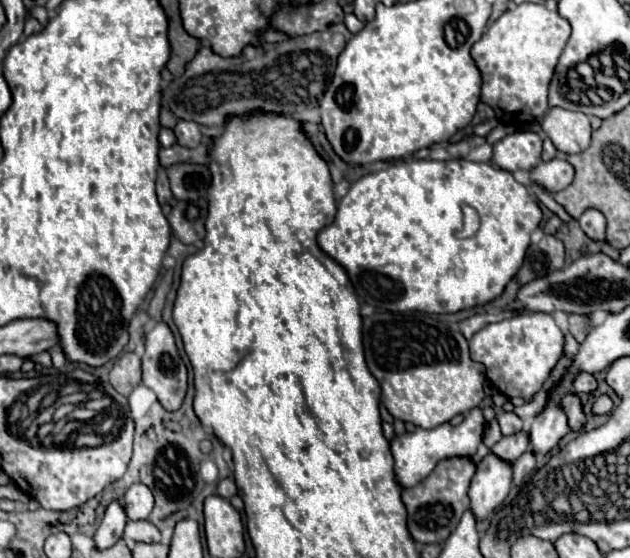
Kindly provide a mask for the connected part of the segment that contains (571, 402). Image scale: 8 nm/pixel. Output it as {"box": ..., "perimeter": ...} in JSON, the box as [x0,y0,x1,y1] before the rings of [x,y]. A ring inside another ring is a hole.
{"box":[561,393,587,431],"perimeter":[[[565,393],[565,397],[561,397],[561,409],[565,409],[571,431],[579,431],[585,425],[587,411],[577,393]]]}

